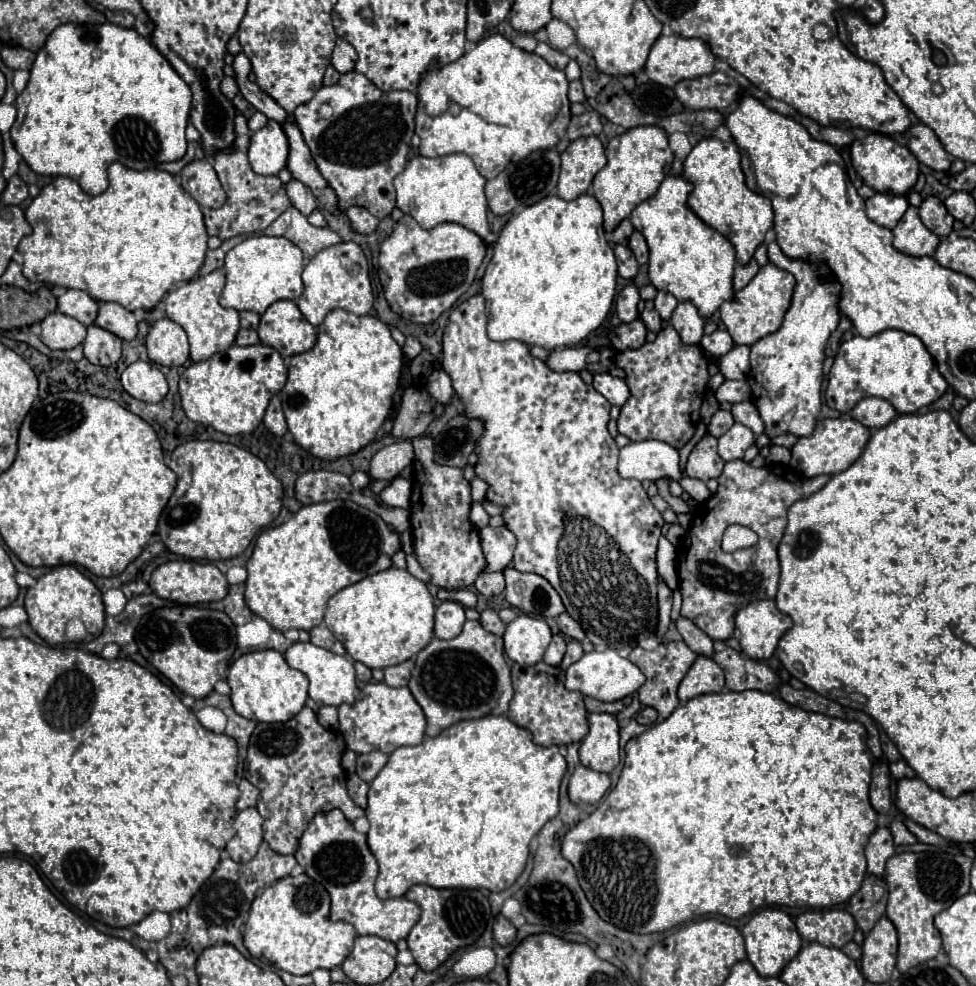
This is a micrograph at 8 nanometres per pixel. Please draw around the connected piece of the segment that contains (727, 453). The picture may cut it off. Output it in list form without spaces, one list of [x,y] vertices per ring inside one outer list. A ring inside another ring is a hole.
[[[733,424],[721,438],[719,438],[719,456],[729,462],[729,460],[739,460],[743,458],[745,450],[755,442],[755,434],[743,426],[743,424]]]

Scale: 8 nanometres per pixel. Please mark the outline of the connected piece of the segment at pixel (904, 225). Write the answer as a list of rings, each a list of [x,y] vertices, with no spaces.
[[[909,206],[893,228],[893,246],[909,256],[933,256],[939,238],[919,220],[917,208]]]

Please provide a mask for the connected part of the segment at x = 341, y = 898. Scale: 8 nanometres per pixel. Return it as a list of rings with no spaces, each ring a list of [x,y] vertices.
[[[339,810],[317,814],[309,828],[303,832],[299,848],[295,852],[297,862],[305,868],[305,874],[319,880],[331,896],[331,920],[349,922],[359,934],[379,936],[389,942],[403,940],[415,922],[421,908],[407,898],[377,898],[373,884],[377,878],[377,860],[367,848],[365,834],[359,834]]]

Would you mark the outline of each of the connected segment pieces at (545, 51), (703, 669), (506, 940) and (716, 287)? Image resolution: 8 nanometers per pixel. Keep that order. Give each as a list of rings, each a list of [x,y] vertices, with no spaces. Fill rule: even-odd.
[[[543,42],[535,48],[535,54],[541,56],[547,64],[551,64],[553,68],[559,68],[559,70],[565,70],[565,66],[569,64],[569,56],[567,54],[559,52],[559,50],[551,48],[549,44],[543,44]]]
[[[699,656],[691,670],[685,674],[685,678],[679,684],[679,700],[687,702],[699,694],[709,692],[723,692],[725,690],[725,676],[723,670],[717,666],[713,658]]]
[[[497,916],[495,918],[495,924],[493,924],[493,938],[499,946],[509,946],[513,940],[515,940],[515,926],[505,918],[505,916]]]
[[[667,176],[657,194],[641,202],[629,216],[649,246],[649,280],[657,290],[673,294],[677,300],[697,306],[703,318],[709,318],[727,300],[733,300],[733,244],[699,220],[687,206],[691,184],[683,176]]]

